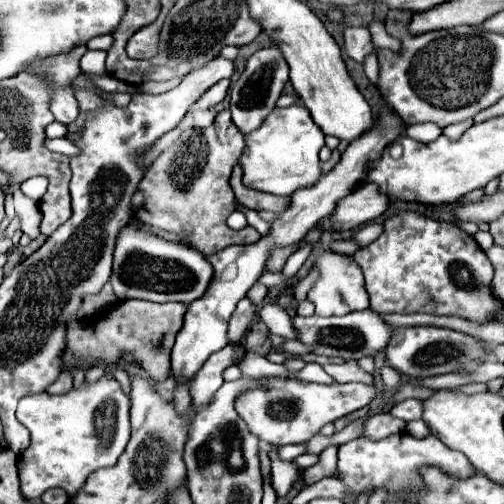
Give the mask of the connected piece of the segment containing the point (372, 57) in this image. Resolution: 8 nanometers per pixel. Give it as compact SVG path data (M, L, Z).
M370 53L363 63L364 72L371 84L377 84L379 78L379 64L375 53Z

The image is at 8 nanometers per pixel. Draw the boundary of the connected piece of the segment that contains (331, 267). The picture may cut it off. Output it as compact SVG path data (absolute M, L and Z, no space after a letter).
M320 253L314 267L320 271L318 281L308 291L308 301L314 303L316 315L346 315L350 311L364 311L370 307L368 293L364 289L364 277L360 265L354 261L354 257L340 255L340 253Z

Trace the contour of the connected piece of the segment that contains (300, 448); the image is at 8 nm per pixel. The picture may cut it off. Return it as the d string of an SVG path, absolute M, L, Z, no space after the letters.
M308 443L284 445L284 447L280 447L280 449L278 449L278 453L280 453L280 457L282 457L282 459L286 459L286 461L292 461L292 459L296 459L298 455L306 453L306 447L308 447Z

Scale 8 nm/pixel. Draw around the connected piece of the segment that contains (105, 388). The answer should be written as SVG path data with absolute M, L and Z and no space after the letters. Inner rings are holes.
M110 375L100 377L96 383L82 383L80 387L72 387L68 393L62 393L62 395L34 393L34 395L22 397L18 401L16 417L30 431L30 445L18 459L20 493L24 495L24 499L28 501L40 499L40 495L52 487L60 487L68 495L72 495L84 485L86 477L92 471L100 467L112 467L130 439L128 407L130 407L130 401L126 393L122 391L120 383Z

